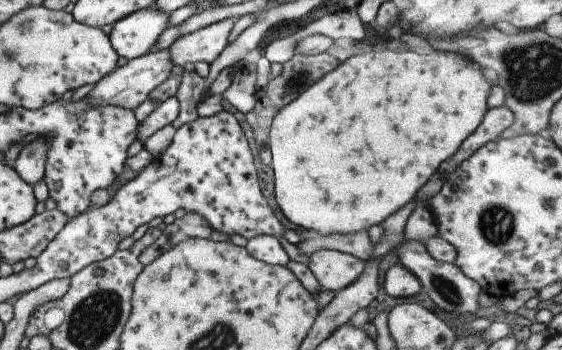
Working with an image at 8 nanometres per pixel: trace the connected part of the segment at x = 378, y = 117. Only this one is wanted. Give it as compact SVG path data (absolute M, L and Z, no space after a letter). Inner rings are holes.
M385 49L382 51L364 52L350 56L344 62L319 78L312 86L302 91L290 104L280 108L271 120L271 127L268 139L268 148L271 153L270 166L273 172L273 196L274 205L280 210L284 218L293 225L298 226L309 232L322 235L328 234L352 234L360 230L367 230L374 224L380 225L384 218L402 208L414 198L418 188L422 188L432 172L437 171L438 166L443 160L450 158L462 141L470 136L478 128L484 114L488 110L486 98L490 84L486 81L476 64L462 54L430 54L430 56L420 56L416 52L390 52Z

